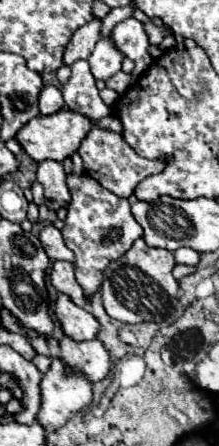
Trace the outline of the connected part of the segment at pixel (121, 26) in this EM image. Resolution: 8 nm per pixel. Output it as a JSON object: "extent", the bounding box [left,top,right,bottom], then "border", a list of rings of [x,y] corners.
{"extent":[109,17,153,73],"border":[[[129,17],[129,19],[121,21],[121,23],[117,23],[115,29],[111,31],[109,39],[113,41],[113,45],[125,57],[129,57],[129,59],[135,61],[139,73],[145,73],[145,69],[153,63],[153,59],[147,53],[149,41],[147,41],[147,35],[143,31],[143,23],[141,21]]]}

